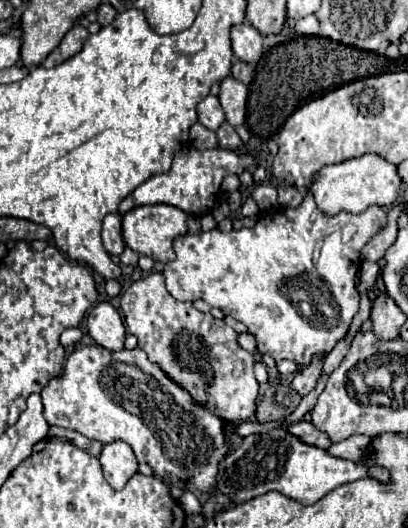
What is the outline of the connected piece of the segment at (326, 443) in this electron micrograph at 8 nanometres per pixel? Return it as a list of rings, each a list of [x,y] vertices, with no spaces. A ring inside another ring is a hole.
[[[298,421],[298,423],[290,423],[288,425],[288,431],[292,435],[296,435],[302,443],[308,443],[308,445],[314,445],[314,447],[320,447],[320,449],[326,449],[330,447],[330,439],[326,433],[318,431],[312,423],[308,421]]]

